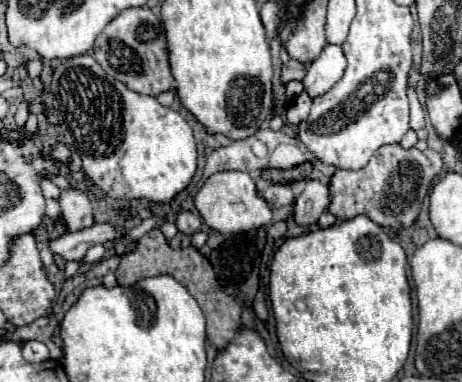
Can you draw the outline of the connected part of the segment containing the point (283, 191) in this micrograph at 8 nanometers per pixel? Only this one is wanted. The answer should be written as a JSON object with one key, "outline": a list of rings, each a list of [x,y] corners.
{"outline":[[[270,183],[268,187],[264,187],[264,191],[260,193],[272,207],[284,207],[284,205],[292,205],[294,203],[294,193],[288,185],[274,185]]]}

